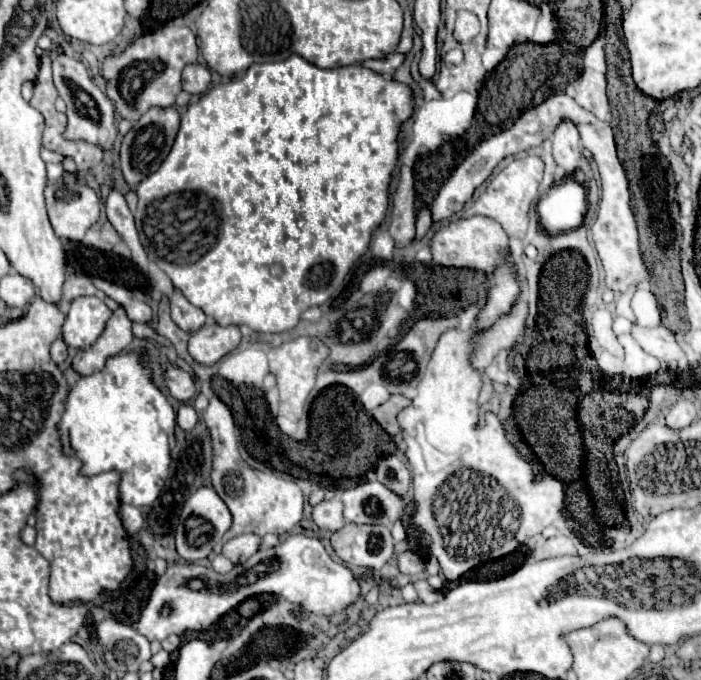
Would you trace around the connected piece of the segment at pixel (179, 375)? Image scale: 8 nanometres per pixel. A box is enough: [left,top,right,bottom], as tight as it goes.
[164,366,196,402]

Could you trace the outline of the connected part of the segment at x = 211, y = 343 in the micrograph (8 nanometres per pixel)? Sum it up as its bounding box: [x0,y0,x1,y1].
[188,322,240,366]

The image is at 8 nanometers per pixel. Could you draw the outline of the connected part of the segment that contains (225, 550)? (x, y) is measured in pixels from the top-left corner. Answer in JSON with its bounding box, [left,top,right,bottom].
[222,534,260,564]

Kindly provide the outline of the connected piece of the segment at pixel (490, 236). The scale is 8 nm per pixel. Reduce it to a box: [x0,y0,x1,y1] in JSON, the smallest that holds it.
[430,216,508,272]

